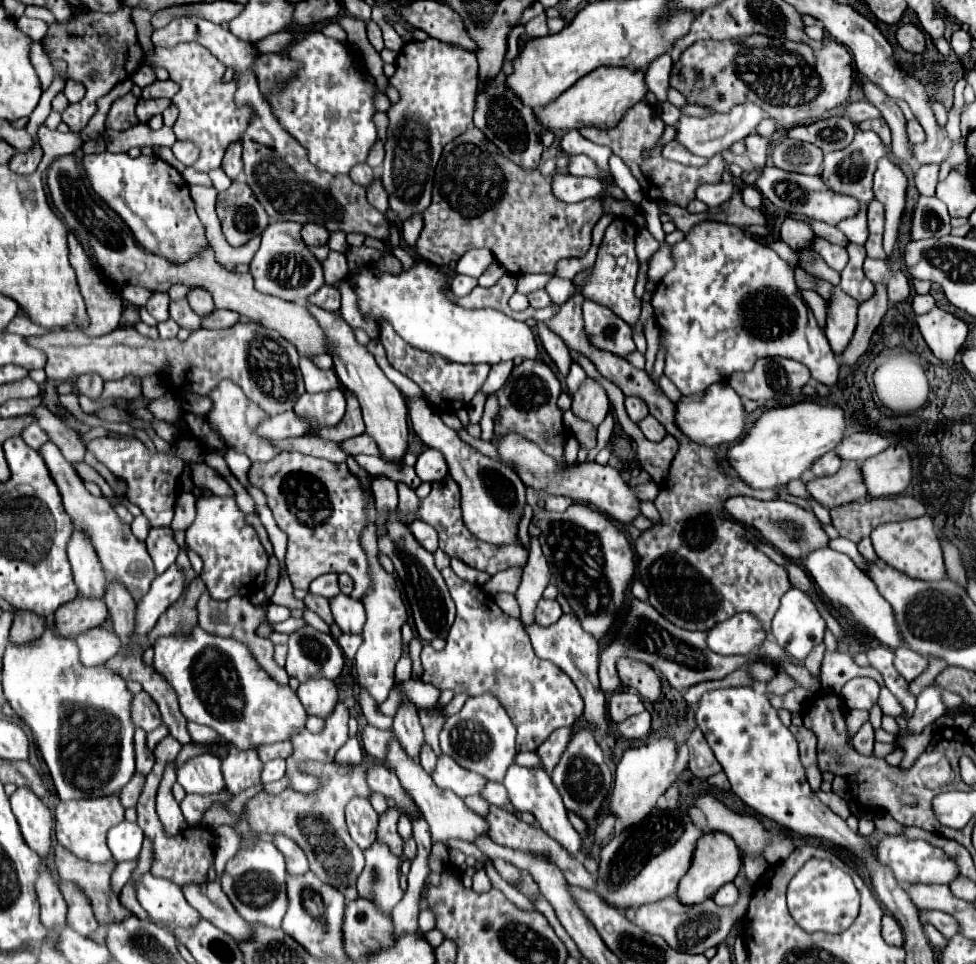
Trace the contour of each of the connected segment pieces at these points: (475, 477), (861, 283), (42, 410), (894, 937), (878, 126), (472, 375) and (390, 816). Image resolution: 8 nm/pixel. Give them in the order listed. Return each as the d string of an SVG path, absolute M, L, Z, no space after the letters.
M406 399L410 409L410 419L416 435L422 439L426 447L440 451L446 459L450 477L458 483L462 491L462 513L464 523L470 533L486 543L494 545L512 545L518 539L518 525L524 517L526 507L526 485L510 471L510 467L502 467L492 457L482 455L480 451L472 449L464 443L452 427L448 427L440 415L430 407L424 399Z
M848 243L846 249L850 253L850 261L844 267L844 271L840 273L840 285L838 287L842 287L842 291L856 301L868 299L872 295L874 285L862 271L862 263L866 259L866 249L862 245L854 245L854 243Z
M38 405L28 413L50 437L50 441L62 451L62 455L72 463L72 461L82 461L86 447L80 443L78 433L70 429L58 415L54 415L48 407Z
M892 915L882 917L882 937L888 945L904 945L904 933L900 923Z
M880 117L880 119L862 121L862 123L858 123L858 129L870 129L870 131L874 131L876 135L880 135L880 139L882 139L882 143L886 143L886 147L888 147L890 141L892 141L890 127L888 127L888 123L886 123L882 117Z
M386 323L380 325L380 341L390 364L412 379L416 385L420 385L420 389L430 399L430 403L442 403L438 409L466 407L470 403L470 399L476 395L476 391L482 387L482 383L486 381L486 375L490 371L490 365L450 363L448 359L442 359L440 355L430 355L430 353L424 353L424 351L416 351L408 343L402 343L402 339L398 339L398 335L394 335L392 327L386 327Z
M390 807L384 815L380 815L378 821L378 829L376 829L376 841L384 843L390 847L390 851L394 855L402 855L402 837L396 831L396 823L398 823L398 807Z

